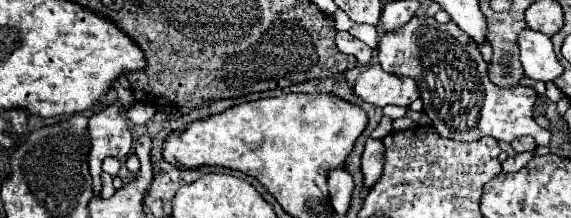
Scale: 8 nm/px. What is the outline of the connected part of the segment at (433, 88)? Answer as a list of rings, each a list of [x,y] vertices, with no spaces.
[[[433,17],[413,19],[395,33],[383,35],[377,57],[387,73],[415,79],[423,111],[431,119],[433,129],[445,139],[477,141],[481,137],[493,137],[511,143],[517,137],[531,135],[537,145],[549,145],[551,141],[551,133],[533,119],[531,109],[537,101],[537,93],[527,85],[513,89],[493,85],[477,43],[453,21],[437,23]]]

